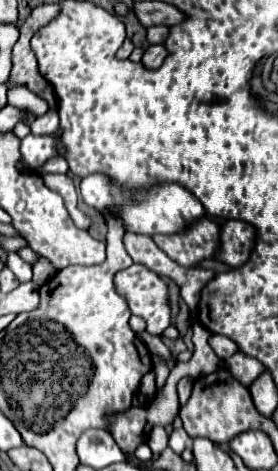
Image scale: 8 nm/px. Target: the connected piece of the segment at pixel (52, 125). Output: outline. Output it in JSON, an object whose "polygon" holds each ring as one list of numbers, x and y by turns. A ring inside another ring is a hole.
{"polygon":[[49,109,45,115,37,117,35,123,31,125,33,135,51,135,59,131,59,115,57,109]]}

